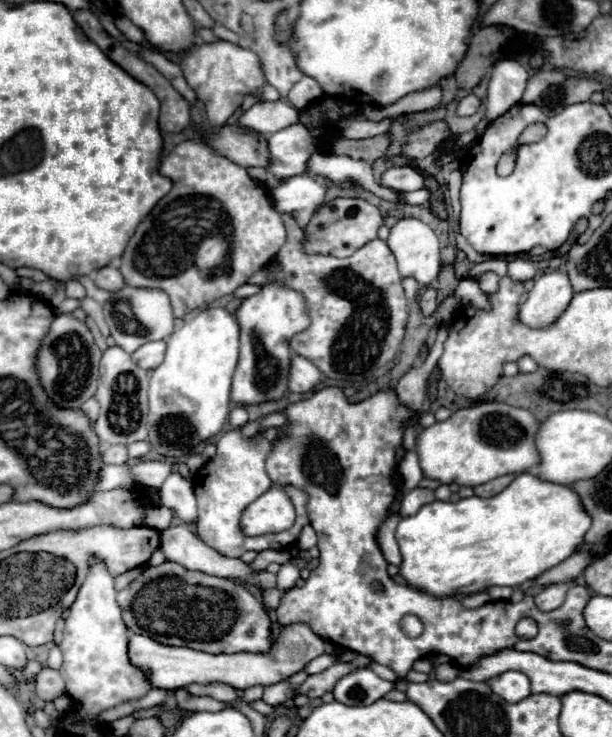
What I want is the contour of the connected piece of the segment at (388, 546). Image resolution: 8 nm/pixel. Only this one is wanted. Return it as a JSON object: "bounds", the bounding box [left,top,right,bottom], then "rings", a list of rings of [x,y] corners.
{"bounds":[378,513,402,567],"rings":[[[400,513],[390,515],[390,517],[386,519],[386,523],[382,523],[382,531],[378,531],[378,543],[380,543],[380,547],[382,547],[384,557],[386,557],[388,563],[392,563],[392,565],[396,565],[396,567],[400,567],[400,563],[402,563],[400,547],[398,547],[396,539],[394,539],[394,531],[396,531],[400,519],[402,519]]]}

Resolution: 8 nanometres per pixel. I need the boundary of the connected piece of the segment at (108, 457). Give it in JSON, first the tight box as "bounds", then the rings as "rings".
{"bounds":[102,445,128,465],"rings":[[[110,445],[104,453],[102,453],[102,461],[104,463],[112,463],[112,465],[124,465],[128,461],[128,453],[126,453],[126,447],[114,447]]]}

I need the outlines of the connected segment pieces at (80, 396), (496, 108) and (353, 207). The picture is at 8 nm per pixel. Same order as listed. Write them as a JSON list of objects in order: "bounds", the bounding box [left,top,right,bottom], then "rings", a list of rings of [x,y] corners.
[{"bounds":[34,313,102,409],"rings":[[[70,313],[54,317],[34,361],[40,385],[48,399],[52,399],[52,403],[62,409],[80,409],[80,405],[96,393],[100,357],[102,351],[94,343],[90,329],[82,321],[76,321]]]},{"bounds":[486,59,528,121],"rings":[[[504,59],[494,65],[494,73],[488,85],[486,119],[494,121],[510,107],[522,101],[528,83],[528,71],[518,59]]]},{"bounds":[302,197,384,257],"rings":[[[336,197],[328,203],[324,203],[310,219],[308,227],[304,229],[302,249],[306,253],[350,257],[360,247],[364,247],[368,241],[376,239],[376,233],[382,225],[384,225],[384,219],[376,205],[372,205],[360,197]]]}]

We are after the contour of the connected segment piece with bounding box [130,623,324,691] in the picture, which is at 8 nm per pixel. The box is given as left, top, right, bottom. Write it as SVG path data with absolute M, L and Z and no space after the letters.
M290 623L280 629L280 635L272 643L266 653L220 653L210 655L204 651L196 651L190 647L172 647L150 639L148 635L130 633L130 661L144 671L150 673L152 687L162 689L178 689L190 683L210 685L210 683L224 683L234 689L248 689L254 685L274 685L286 681L294 673L302 671L312 659L324 653L324 641L304 623Z

